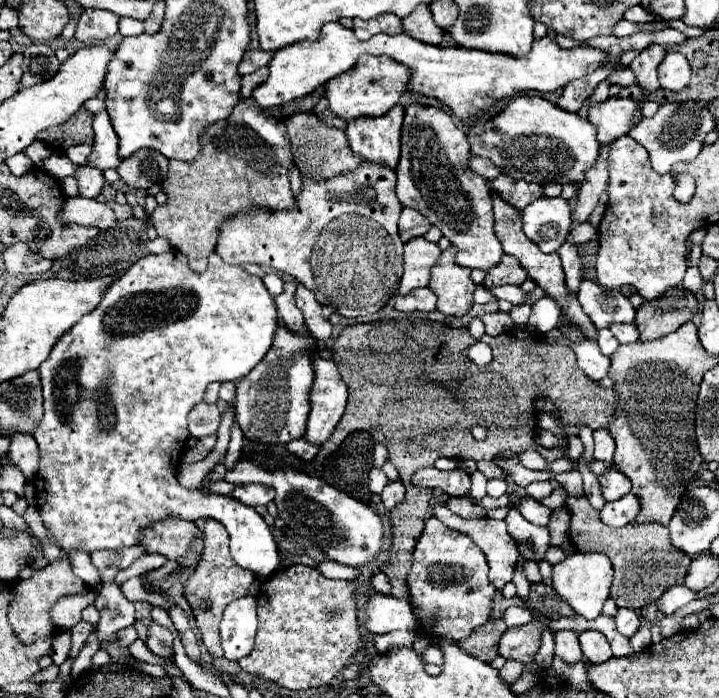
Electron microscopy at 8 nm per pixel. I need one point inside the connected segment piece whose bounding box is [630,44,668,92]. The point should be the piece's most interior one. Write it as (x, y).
(646, 64)

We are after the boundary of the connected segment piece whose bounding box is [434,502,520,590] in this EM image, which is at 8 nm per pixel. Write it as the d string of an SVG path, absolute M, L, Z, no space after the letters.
M436 502L434 504L434 516L440 518L448 528L460 530L462 534L468 534L470 538L474 538L474 542L478 544L478 548L488 558L490 582L492 582L492 586L496 590L502 590L504 584L512 582L512 572L514 572L516 558L520 556L520 550L518 550L518 544L514 542L514 538L510 538L510 534L506 532L506 522L504 520L494 520L494 518L462 518L462 516L454 514L444 502Z

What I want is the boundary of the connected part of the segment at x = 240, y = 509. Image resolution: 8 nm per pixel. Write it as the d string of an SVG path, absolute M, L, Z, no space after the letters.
M170 248L168 252L162 254L146 254L138 262L134 262L116 282L110 286L110 290L104 294L102 302L98 304L98 310L88 314L86 318L80 318L80 322L66 334L62 336L56 346L50 352L50 358L42 362L38 368L40 378L42 378L42 392L44 392L44 418L38 426L38 432L32 436L38 442L40 448L40 472L36 476L36 490L38 490L38 512L42 518L42 524L50 536L50 542L56 544L64 556L68 556L74 550L92 554L94 550L120 550L128 548L140 542L142 530L146 526L152 526L154 522L166 520L168 516L182 518L182 520L198 520L198 518L214 518L222 522L230 534L232 540L242 540L250 534L254 522L256 522L256 510L238 502L236 498L230 496L218 496L218 494L202 494L200 490L186 490L178 488L176 482L176 470L179 465L184 444L188 442L188 414L190 410L202 402L202 396L206 392L206 386L210 382L238 382L242 376L246 376L268 352L272 346L274 330L278 324L278 314L274 306L274 298L266 290L260 278L250 276L244 268L240 266L230 266L218 258L218 254L210 254L210 264L204 274L196 274L188 266L186 254L182 254L178 248Z

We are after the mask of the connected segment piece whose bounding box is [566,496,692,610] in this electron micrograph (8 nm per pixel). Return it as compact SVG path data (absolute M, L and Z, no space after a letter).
M568 496L566 508L570 512L568 536L572 546L578 552L602 552L610 558L614 566L610 596L616 600L618 606L640 610L652 600L658 600L670 586L684 582L692 558L672 546L670 532L660 522L644 522L644 524L628 524L622 528L612 528L600 520L600 510L592 508L586 496L580 498Z

